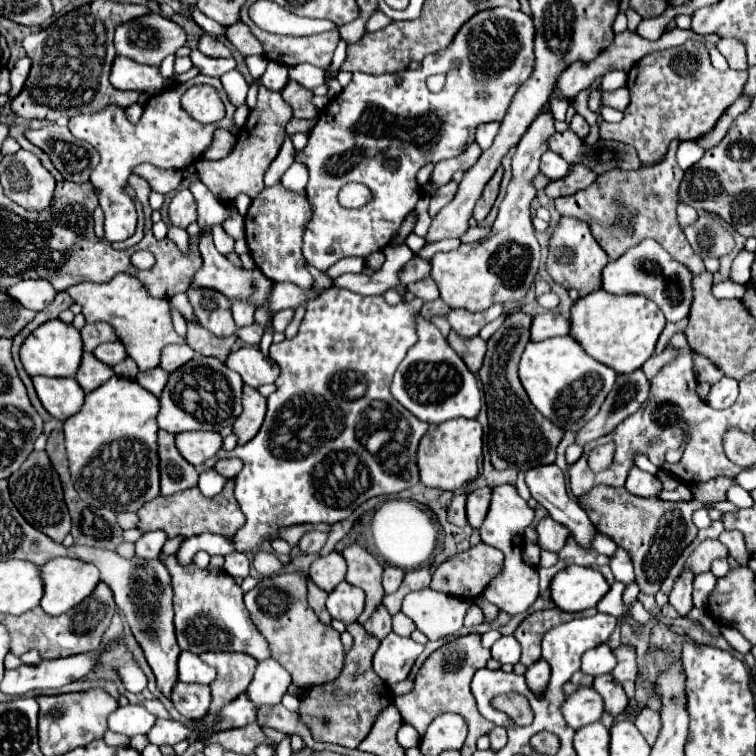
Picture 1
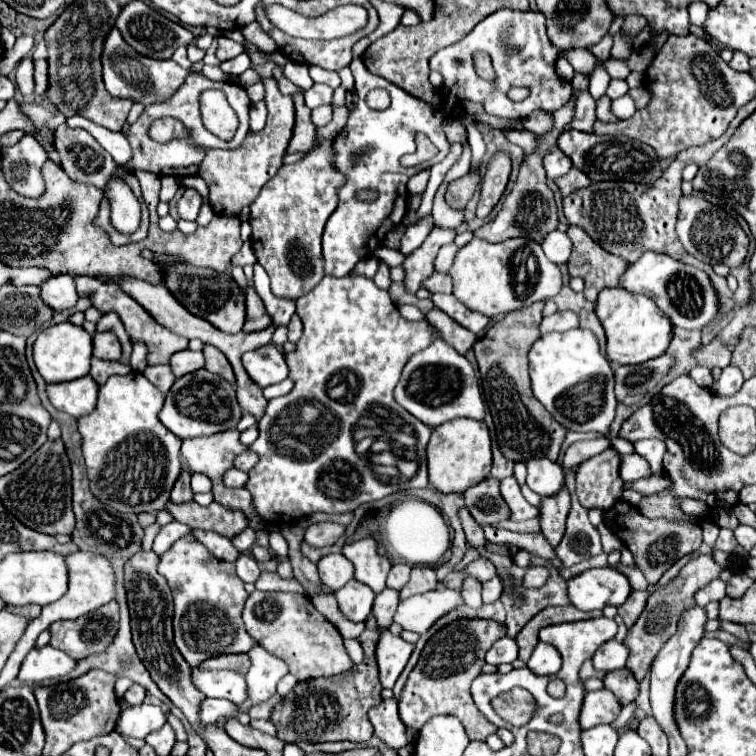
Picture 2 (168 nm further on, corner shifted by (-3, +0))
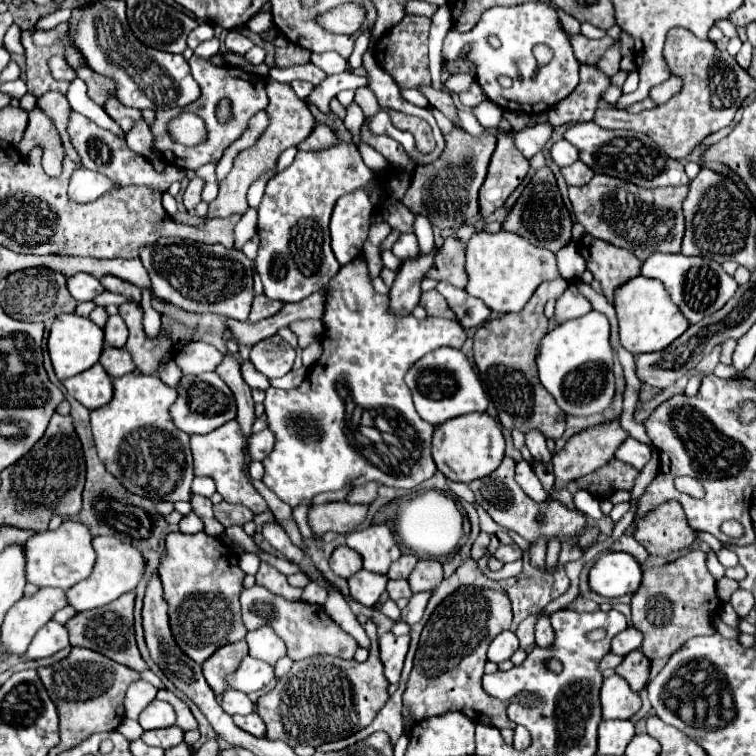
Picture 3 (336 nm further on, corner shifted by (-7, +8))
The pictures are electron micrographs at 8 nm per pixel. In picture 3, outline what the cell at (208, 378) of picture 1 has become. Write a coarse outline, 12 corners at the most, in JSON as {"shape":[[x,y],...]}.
{"shape":[[216,373],[184,375],[170,407],[176,427],[204,435],[236,419]]}

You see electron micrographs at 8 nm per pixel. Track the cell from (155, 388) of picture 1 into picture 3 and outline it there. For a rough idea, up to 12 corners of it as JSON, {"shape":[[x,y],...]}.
{"shape":[[174,361],[158,367],[158,377],[176,387],[182,371]]}

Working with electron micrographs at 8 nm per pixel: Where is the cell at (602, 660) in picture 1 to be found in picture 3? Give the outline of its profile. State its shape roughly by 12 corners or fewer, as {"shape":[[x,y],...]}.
{"shape":[[634,627],[612,639],[610,653],[628,655],[642,645],[642,633]]}

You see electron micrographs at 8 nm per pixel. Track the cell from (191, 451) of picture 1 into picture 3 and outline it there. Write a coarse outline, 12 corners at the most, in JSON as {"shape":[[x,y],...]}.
{"shape":[[236,421],[192,435],[194,475],[212,477],[224,501],[256,515],[268,503],[244,473]]}

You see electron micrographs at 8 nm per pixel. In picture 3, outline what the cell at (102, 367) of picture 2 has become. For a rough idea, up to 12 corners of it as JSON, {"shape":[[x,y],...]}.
{"shape":[[104,347],[100,365],[110,377],[136,369],[130,353]]}

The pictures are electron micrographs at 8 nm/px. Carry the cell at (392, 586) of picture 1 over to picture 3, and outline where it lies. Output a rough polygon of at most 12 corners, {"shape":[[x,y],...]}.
{"shape":[[402,555],[390,565],[390,579],[406,579],[418,563],[416,555]]}

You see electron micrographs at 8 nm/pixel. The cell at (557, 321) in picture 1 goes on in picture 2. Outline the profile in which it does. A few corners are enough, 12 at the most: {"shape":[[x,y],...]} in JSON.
{"shape":[[574,311],[558,313],[542,319],[540,331],[568,331],[578,327]]}

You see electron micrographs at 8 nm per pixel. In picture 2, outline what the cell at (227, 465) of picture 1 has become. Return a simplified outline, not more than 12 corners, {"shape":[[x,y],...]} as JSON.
{"shape":[[244,451],[234,461],[240,471],[250,471],[258,463],[254,451]]}

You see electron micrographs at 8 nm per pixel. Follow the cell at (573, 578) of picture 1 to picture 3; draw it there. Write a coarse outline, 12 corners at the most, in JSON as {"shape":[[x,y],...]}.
{"shape":[[628,553],[602,555],[588,585],[602,597],[634,593],[642,581]]}

